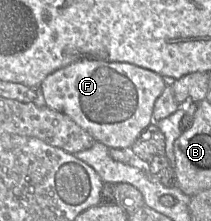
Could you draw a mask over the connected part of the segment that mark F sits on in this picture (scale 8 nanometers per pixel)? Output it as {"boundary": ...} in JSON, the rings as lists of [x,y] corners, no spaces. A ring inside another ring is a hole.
{"boundary":[[[80,60],[49,74],[40,88],[46,106],[69,116],[96,141],[109,149],[130,149],[140,133],[153,122],[153,109],[169,80],[158,73],[127,62]]]}

